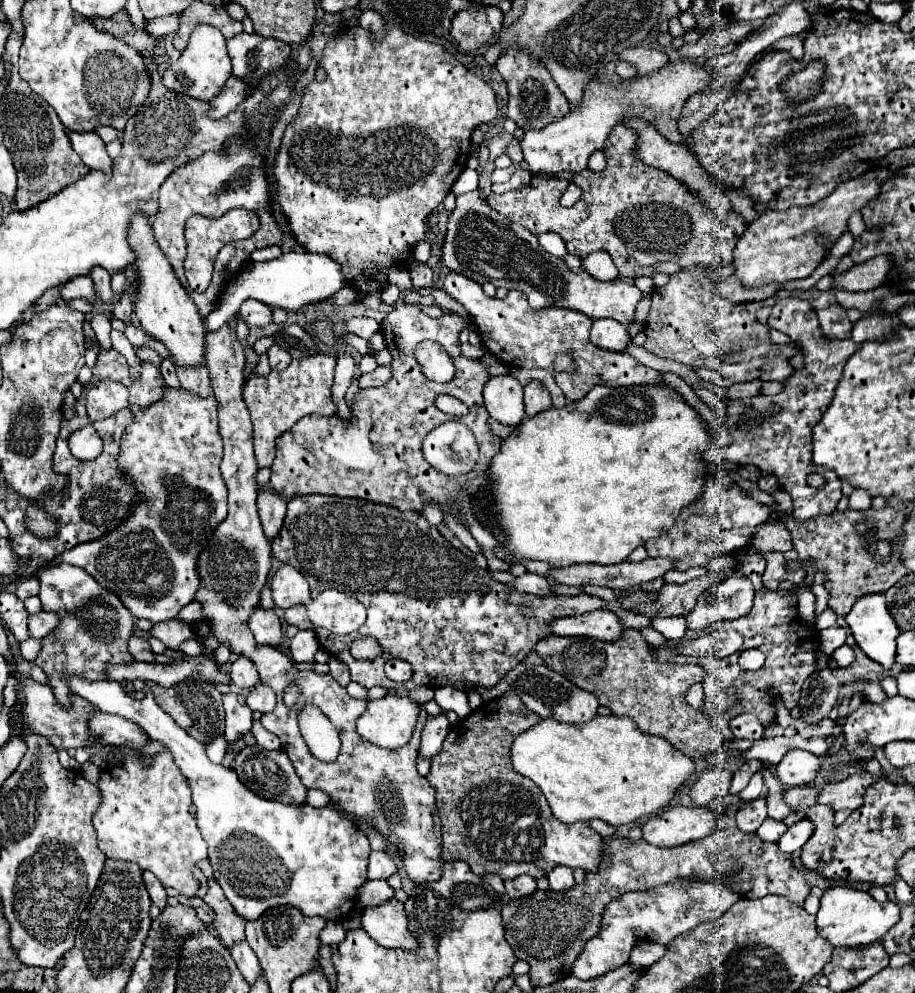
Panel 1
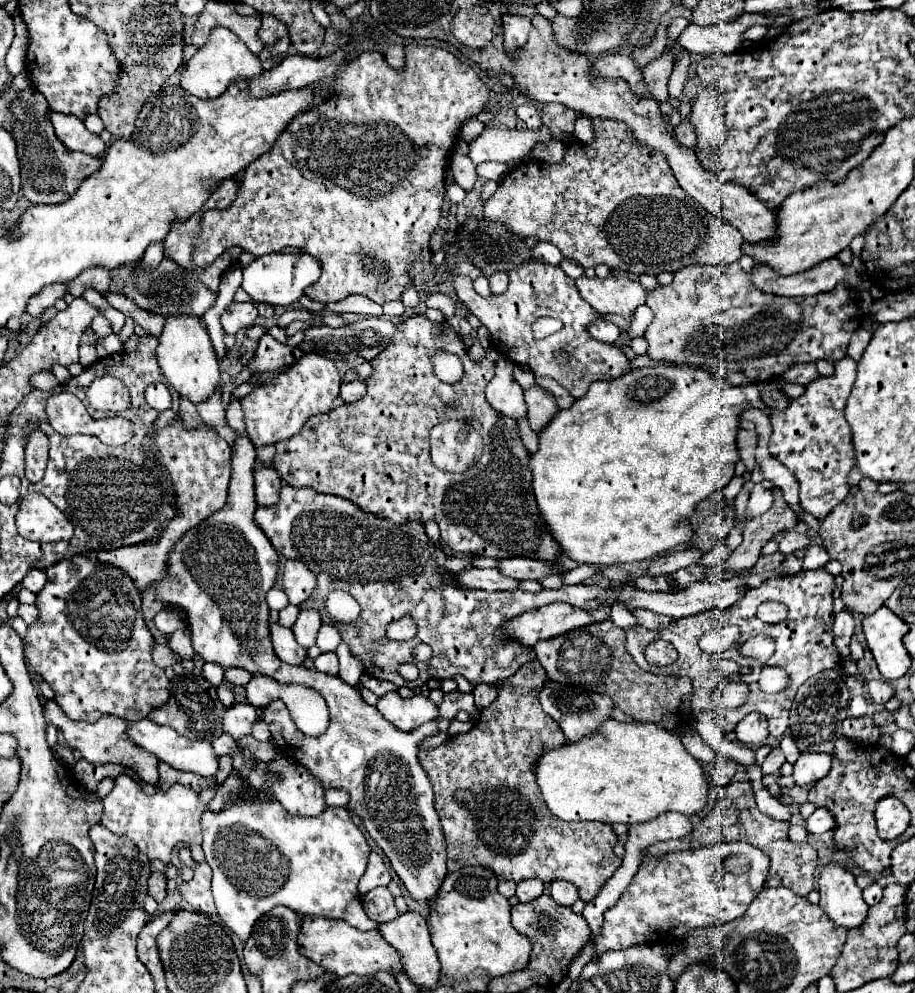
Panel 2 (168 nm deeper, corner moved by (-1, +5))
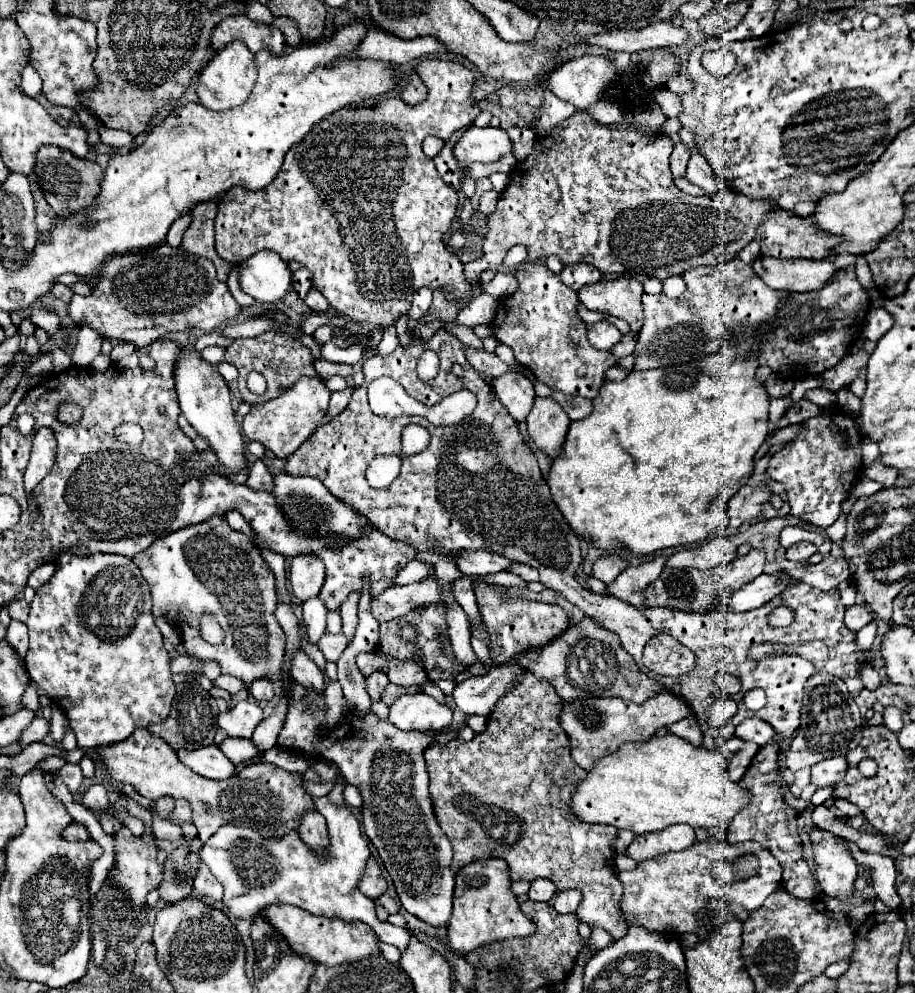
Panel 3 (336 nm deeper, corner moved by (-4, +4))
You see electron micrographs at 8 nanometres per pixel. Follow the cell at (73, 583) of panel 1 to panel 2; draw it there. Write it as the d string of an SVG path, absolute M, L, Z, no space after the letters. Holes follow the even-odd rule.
M87 557L59 561L47 569L47 583L37 593L35 605L39 609L39 619L27 627L25 657L31 669L49 683L57 705L71 721L95 723L95 719L103 715L135 721L145 719L151 709L167 703L169 681L165 671L151 659L151 645L155 645L155 639L141 613L141 593L125 571L109 563L95 563Z

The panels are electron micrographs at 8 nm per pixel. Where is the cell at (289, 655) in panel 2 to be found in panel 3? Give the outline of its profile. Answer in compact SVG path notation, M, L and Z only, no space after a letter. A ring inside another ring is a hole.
M300 648L294 650L294 654L290 656L290 674L302 686L324 692L324 672Z

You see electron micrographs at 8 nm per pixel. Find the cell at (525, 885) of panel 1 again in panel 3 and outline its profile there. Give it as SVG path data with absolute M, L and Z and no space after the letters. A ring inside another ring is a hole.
M534 880L530 882L530 892L528 892L528 898L530 900L540 900L540 902L548 902L558 890L554 888L554 884L550 880Z

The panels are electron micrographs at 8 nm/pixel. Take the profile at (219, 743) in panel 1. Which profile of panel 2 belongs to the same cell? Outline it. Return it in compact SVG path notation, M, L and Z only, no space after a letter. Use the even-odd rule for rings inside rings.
M141 719L141 721L137 721L137 723L129 723L127 733L129 733L129 737L131 737L137 745L141 745L143 749L155 753L163 763L171 765L173 769L191 771L191 773L197 773L197 775L201 775L201 777L213 777L213 775L217 773L219 755L215 753L213 747L211 747L211 743L207 740L189 741L187 737L177 735L175 729L155 725L155 723L151 723L149 719Z

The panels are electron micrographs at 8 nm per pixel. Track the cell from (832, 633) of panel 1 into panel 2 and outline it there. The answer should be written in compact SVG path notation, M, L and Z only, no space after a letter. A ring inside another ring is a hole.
M843 609L841 613L835 615L833 633L835 633L835 645L837 645L839 653L841 653L845 659L851 659L851 653L849 653L849 641L851 641L853 633L855 633L855 619L853 619L851 611Z

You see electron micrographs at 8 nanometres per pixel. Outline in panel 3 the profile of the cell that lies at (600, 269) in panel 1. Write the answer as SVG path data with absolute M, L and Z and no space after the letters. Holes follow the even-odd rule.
M577 263L564 266L564 270L560 272L559 277L568 287L578 291L584 284L598 282L602 278L602 272L592 265Z

